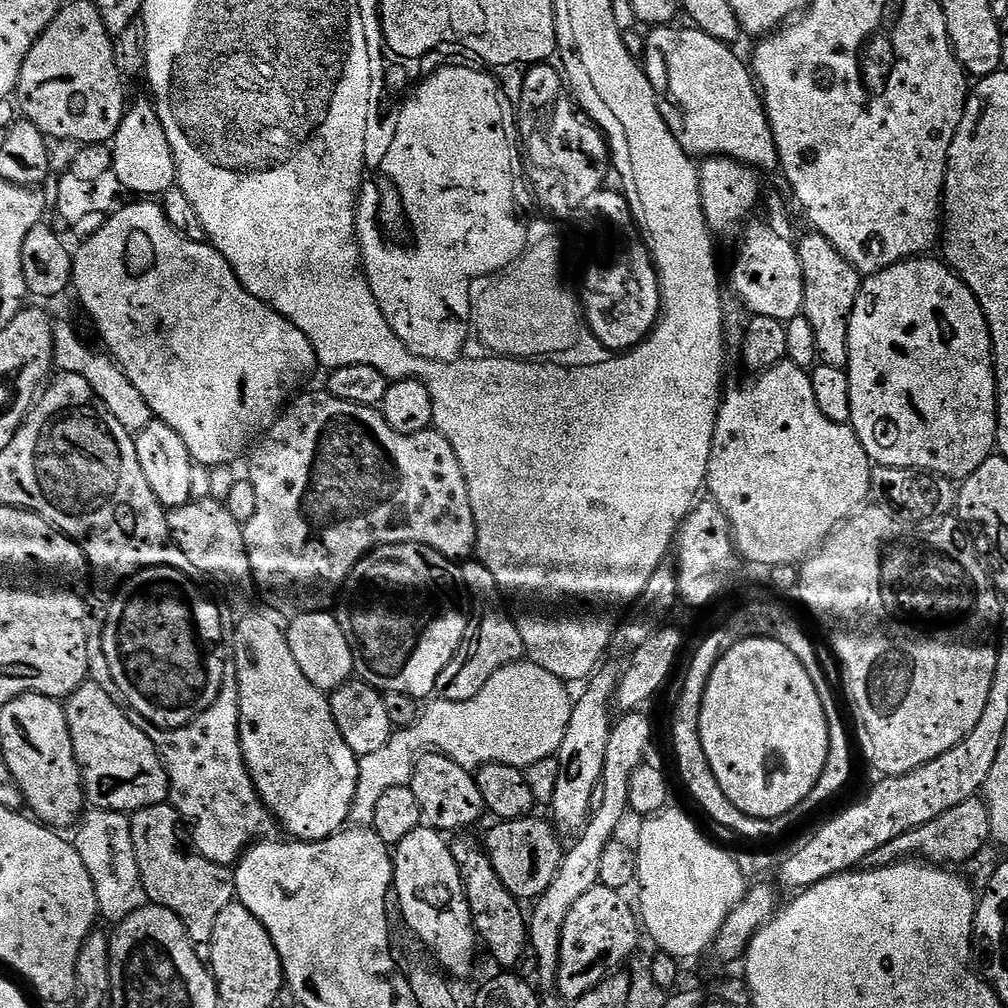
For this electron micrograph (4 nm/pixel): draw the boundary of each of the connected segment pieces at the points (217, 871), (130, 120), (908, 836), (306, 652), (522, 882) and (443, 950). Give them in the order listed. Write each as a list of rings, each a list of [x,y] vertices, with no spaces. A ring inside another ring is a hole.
[[[171,803],[143,808],[131,813],[130,819],[134,858],[138,862],[140,881],[144,883],[149,901],[155,907],[173,912],[184,924],[193,944],[211,945],[218,914],[222,914],[222,910],[233,903],[236,894],[235,875],[225,865],[210,862],[190,847],[180,815]]]
[[[151,99],[140,100],[127,109],[120,129],[116,131],[110,146],[120,156],[120,170],[126,190],[136,198],[160,198],[171,188],[177,187],[176,163],[170,150],[170,142],[162,130],[162,122]]]
[[[973,798],[954,806],[954,810],[946,810],[946,814],[938,814],[930,822],[910,830],[906,834],[898,834],[894,843],[900,848],[910,848],[910,844],[920,846],[916,850],[916,858],[931,862],[937,866],[964,866],[972,862],[976,855],[992,840],[992,823],[988,813],[988,805],[983,799]]]
[[[331,611],[307,612],[295,617],[292,625],[287,625],[286,635],[290,654],[294,654],[294,662],[298,662],[298,670],[306,674],[306,678],[314,687],[325,694],[331,694],[349,683],[354,676],[354,648],[350,643],[349,633],[332,617]]]
[[[536,819],[493,823],[493,828],[488,832],[488,840],[486,839],[488,856],[502,886],[506,886],[506,890],[510,890],[510,894],[520,902],[535,902],[540,899],[540,895],[548,889],[550,882],[554,882],[554,874],[560,868],[562,859],[561,837],[557,829],[547,819]]]
[[[419,826],[408,834],[400,844],[395,845],[392,861],[392,882],[394,900],[400,903],[400,912],[408,923],[408,928],[440,959],[439,967],[445,973],[456,976],[468,976],[472,972],[472,963],[476,960],[478,933],[472,926],[472,911],[464,893],[464,883],[458,866],[454,862],[451,843],[435,828]]]

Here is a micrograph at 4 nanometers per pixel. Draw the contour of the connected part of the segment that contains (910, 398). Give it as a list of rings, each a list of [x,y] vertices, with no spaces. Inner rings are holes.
[[[913,258],[904,260],[902,263],[896,263],[884,271],[865,277],[862,280],[862,286],[859,285],[857,289],[856,297],[853,300],[852,314],[848,319],[848,366],[846,371],[848,373],[848,385],[850,386],[850,414],[852,415],[850,427],[856,432],[856,437],[862,442],[868,459],[872,461],[873,465],[880,467],[881,464],[884,468],[917,468],[915,471],[920,474],[935,474],[937,477],[947,478],[949,481],[956,480],[955,482],[963,482],[970,474],[974,474],[974,470],[978,470],[978,466],[982,466],[982,462],[986,462],[988,457],[993,455],[994,449],[998,444],[998,397],[996,394],[996,365],[992,354],[992,335],[988,333],[988,320],[980,308],[980,303],[976,301],[975,294],[966,286],[964,280],[960,276],[957,276],[948,267],[947,263],[939,259],[937,259],[938,261],[928,259]]]

